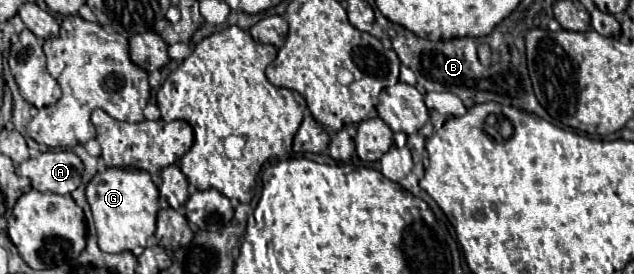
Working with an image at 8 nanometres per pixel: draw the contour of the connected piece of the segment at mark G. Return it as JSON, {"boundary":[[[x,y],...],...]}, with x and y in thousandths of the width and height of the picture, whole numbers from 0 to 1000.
{"boundary":[[[169,609],[137,668],[134,712],[142,755],[142,774],[134,777],[137,839],[153,836],[159,916],[210,916],[213,901],[229,901],[232,865],[244,850],[251,697],[232,624],[216,609]]]}

